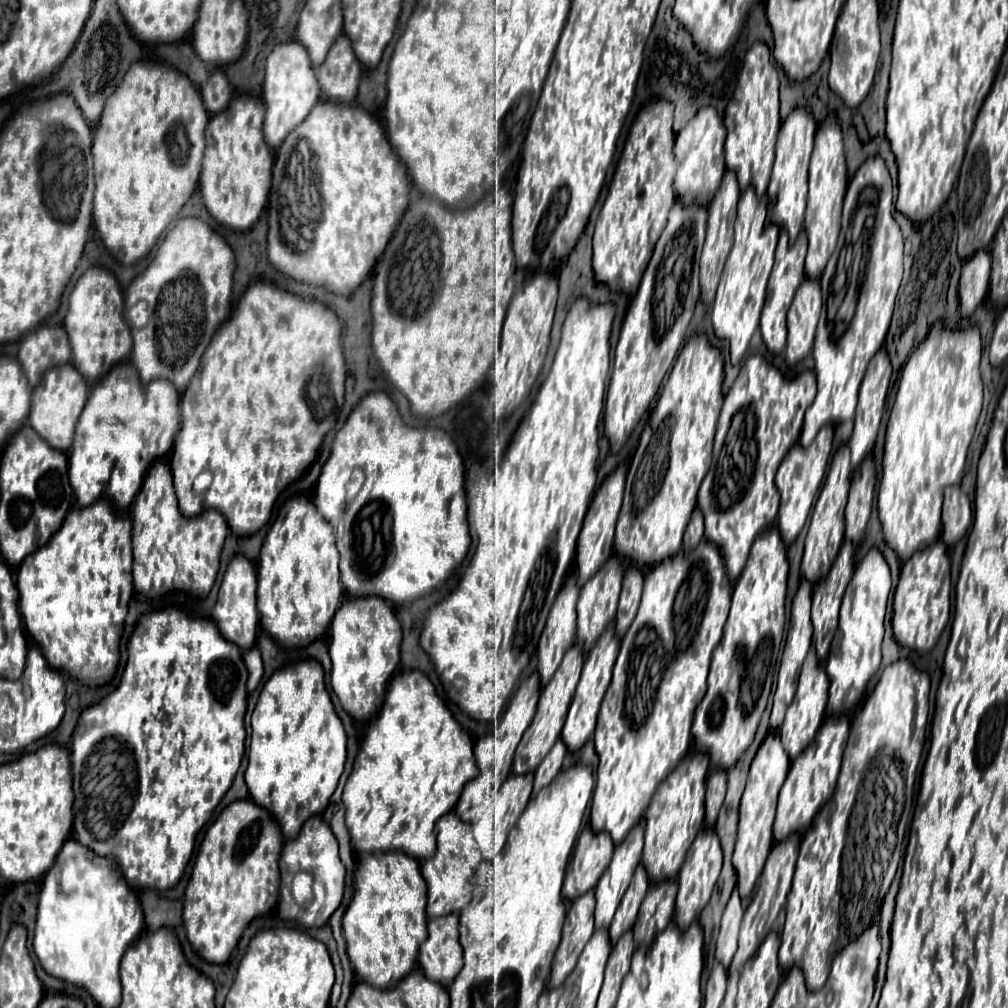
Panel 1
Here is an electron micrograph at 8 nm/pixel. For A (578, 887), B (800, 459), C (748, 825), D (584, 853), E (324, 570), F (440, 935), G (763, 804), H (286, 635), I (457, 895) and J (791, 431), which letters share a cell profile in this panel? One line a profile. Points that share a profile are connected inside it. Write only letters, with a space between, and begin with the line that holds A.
A D
B
C G
E H
F
I
J

